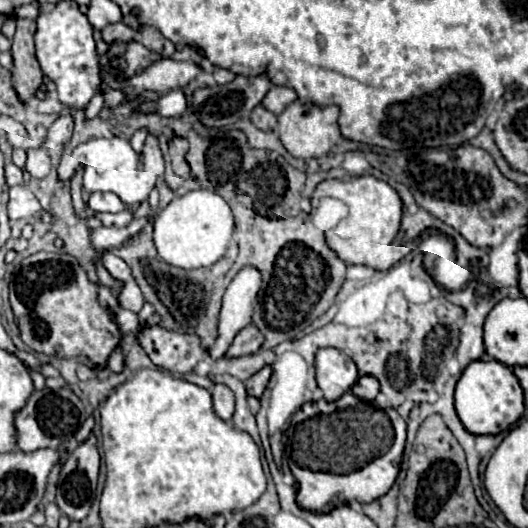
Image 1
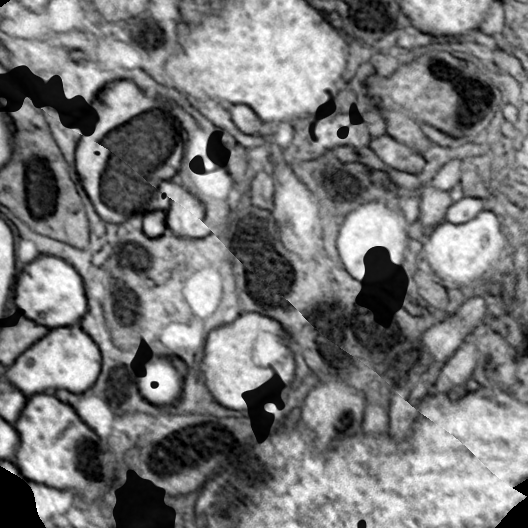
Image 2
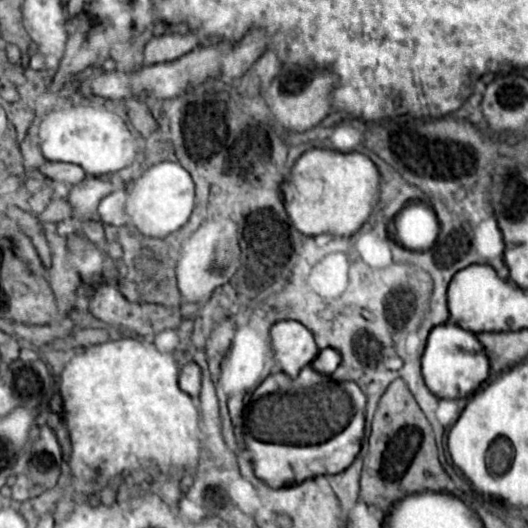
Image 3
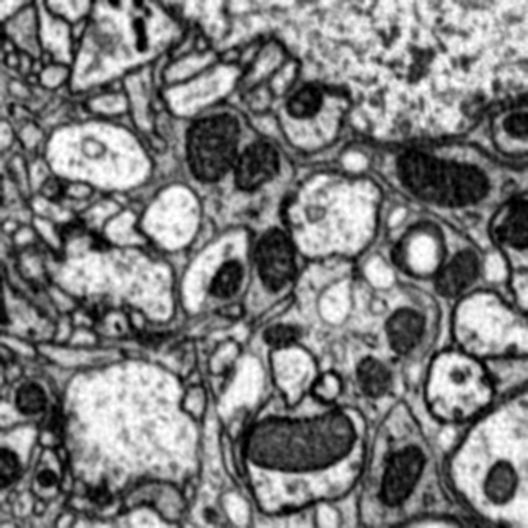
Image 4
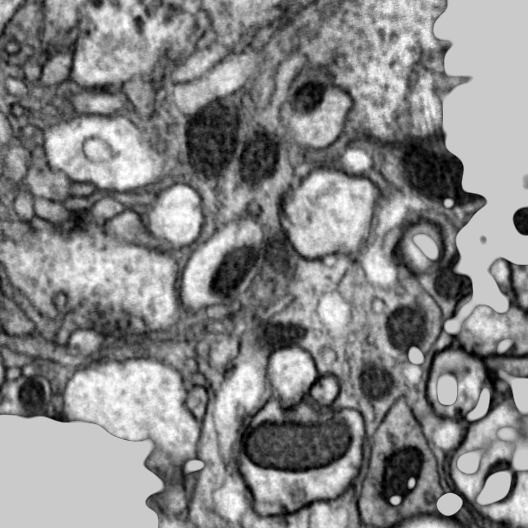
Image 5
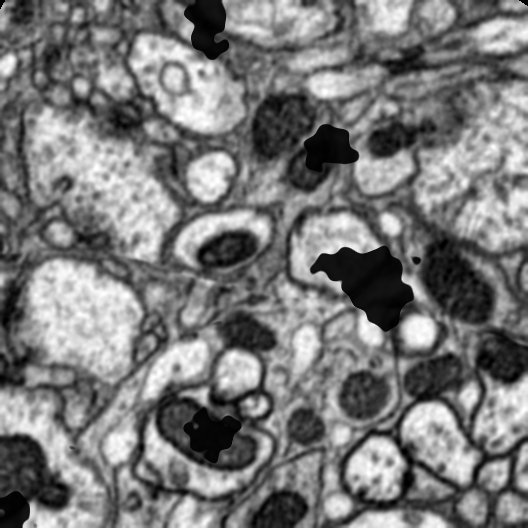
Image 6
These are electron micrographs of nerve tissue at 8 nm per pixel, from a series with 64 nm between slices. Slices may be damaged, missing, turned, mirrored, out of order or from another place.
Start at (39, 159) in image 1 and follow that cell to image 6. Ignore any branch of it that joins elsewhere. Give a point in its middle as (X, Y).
(104, 3)

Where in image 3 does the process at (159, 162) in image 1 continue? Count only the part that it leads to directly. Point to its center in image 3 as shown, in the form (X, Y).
(143, 121)

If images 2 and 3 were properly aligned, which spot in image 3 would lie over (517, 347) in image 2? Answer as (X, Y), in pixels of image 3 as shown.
(101, 31)

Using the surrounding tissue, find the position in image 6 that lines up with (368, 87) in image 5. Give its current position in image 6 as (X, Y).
(436, 169)

